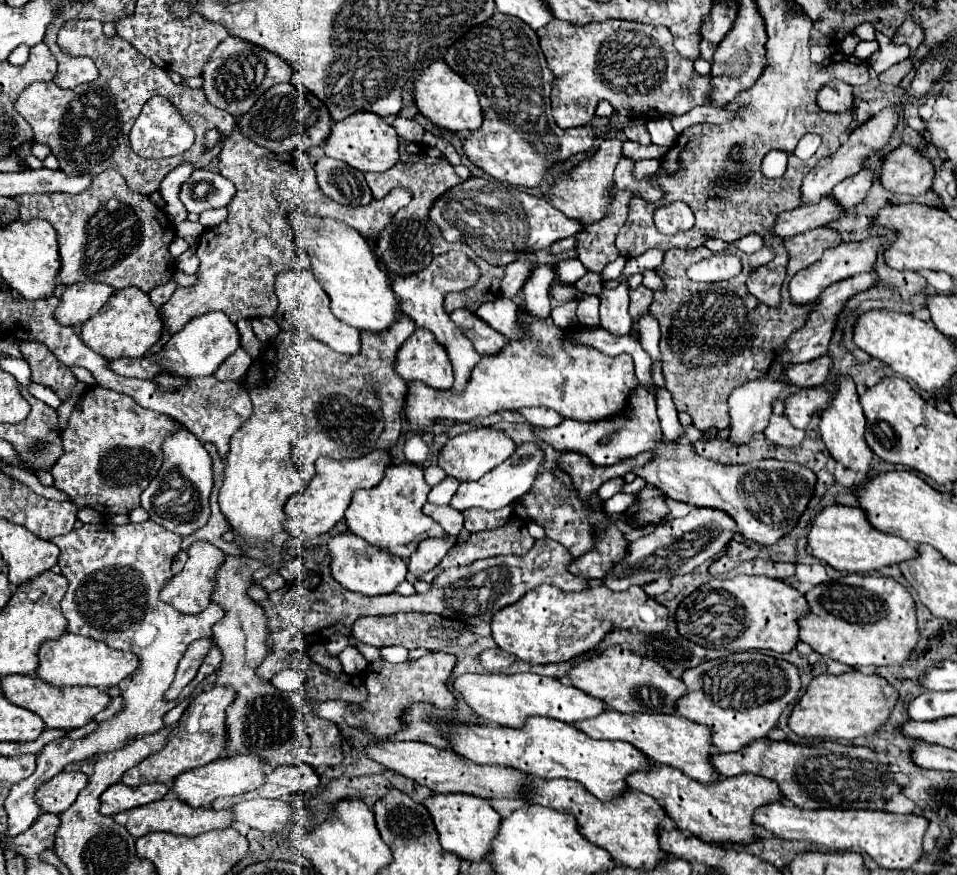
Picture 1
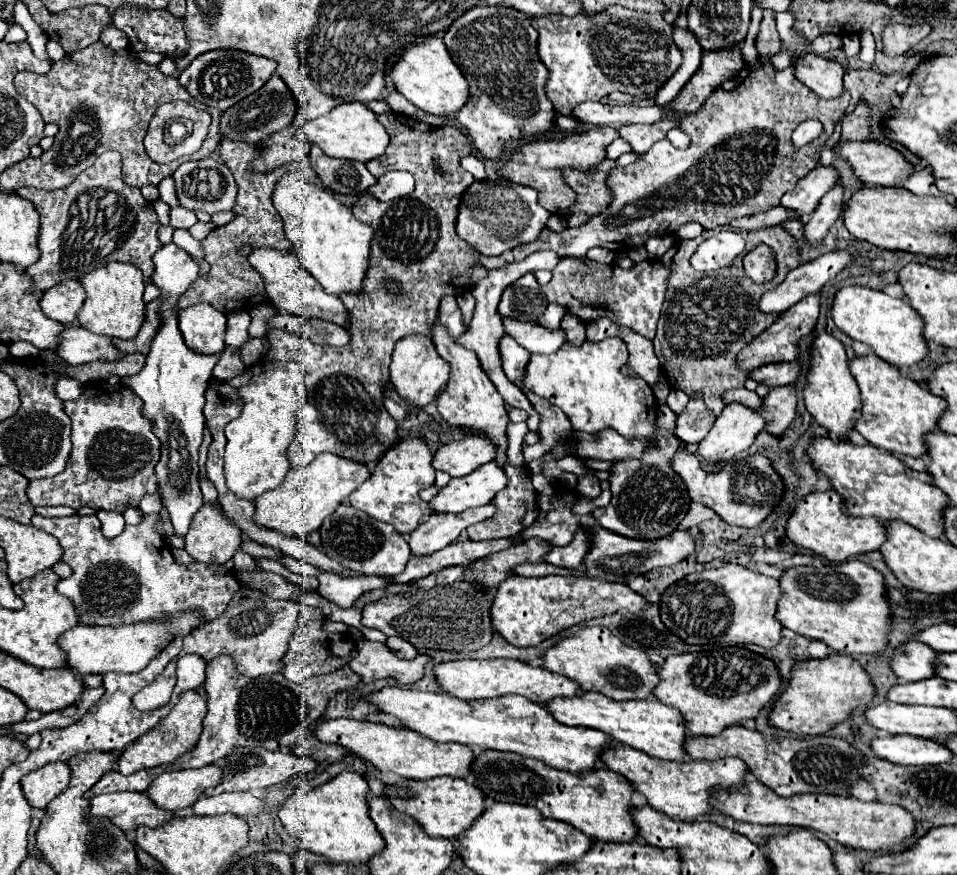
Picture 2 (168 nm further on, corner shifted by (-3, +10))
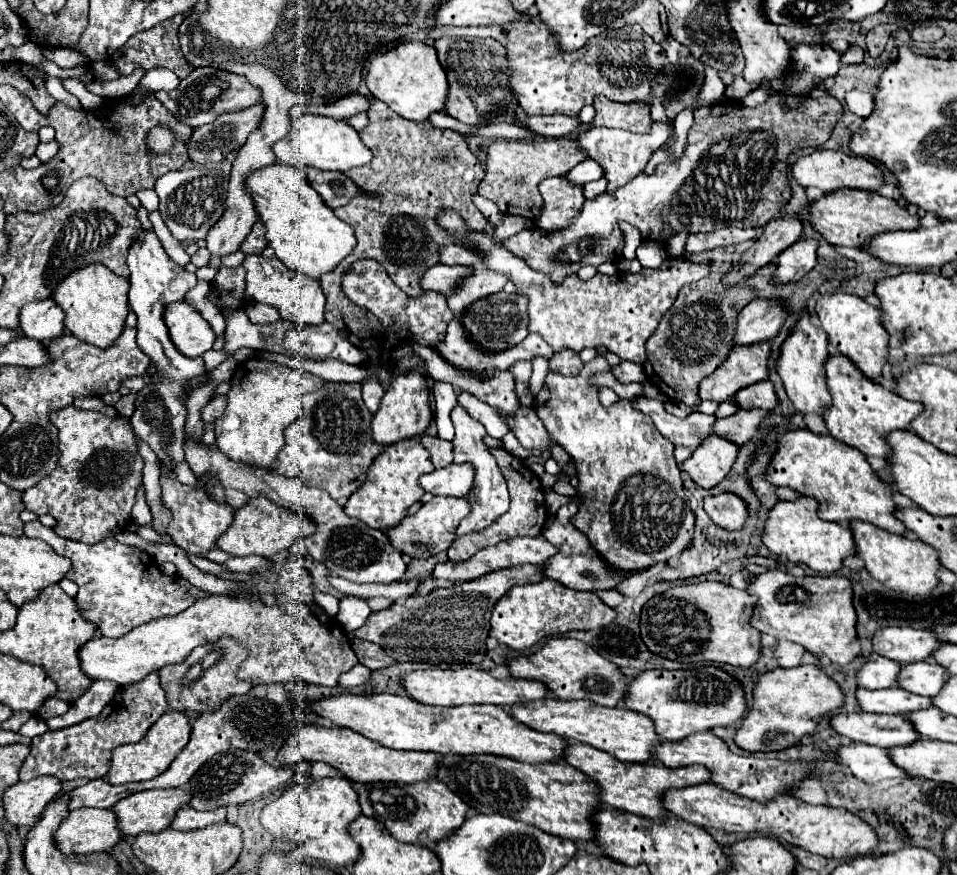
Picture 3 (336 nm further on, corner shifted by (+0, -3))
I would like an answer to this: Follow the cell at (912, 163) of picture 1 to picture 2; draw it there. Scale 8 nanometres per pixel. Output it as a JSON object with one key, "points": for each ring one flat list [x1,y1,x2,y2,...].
{"points":[[863,140,839,144,839,156,847,160,853,174,867,186,903,186,913,166,889,144]]}

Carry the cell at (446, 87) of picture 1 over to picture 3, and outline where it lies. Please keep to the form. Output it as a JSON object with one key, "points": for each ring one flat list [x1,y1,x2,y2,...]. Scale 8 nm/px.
{"points":[[406,41,396,49,374,57,366,73,366,85,376,99,384,101,392,111,410,121,424,121,432,113,446,111,448,79,432,43]]}

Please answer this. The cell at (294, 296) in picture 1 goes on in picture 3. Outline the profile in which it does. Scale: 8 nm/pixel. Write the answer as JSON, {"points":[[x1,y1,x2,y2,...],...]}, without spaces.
{"points":[[248,255,244,259,246,273,246,291,250,297,258,303,276,307,282,319,302,323,302,325,322,325,326,321,326,297,320,289,318,281,312,281,310,277,300,277,300,273,290,271,278,257,262,257,262,255]]}

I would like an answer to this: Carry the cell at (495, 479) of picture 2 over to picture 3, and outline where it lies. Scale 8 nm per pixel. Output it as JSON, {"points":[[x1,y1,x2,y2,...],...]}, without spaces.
{"points":[[434,497,432,501,424,503,420,511,412,517,406,517,404,523,396,525,396,529,388,529,386,535,396,549,400,549,406,557,426,559,430,555,438,555,446,551,454,541,456,525,470,513,470,503,466,497]]}

